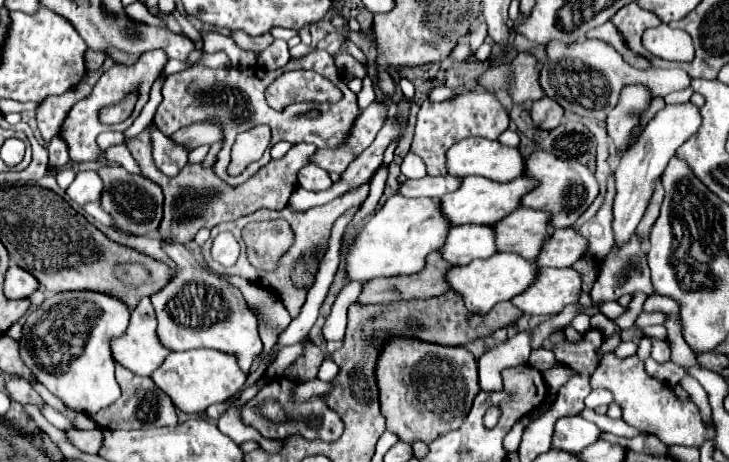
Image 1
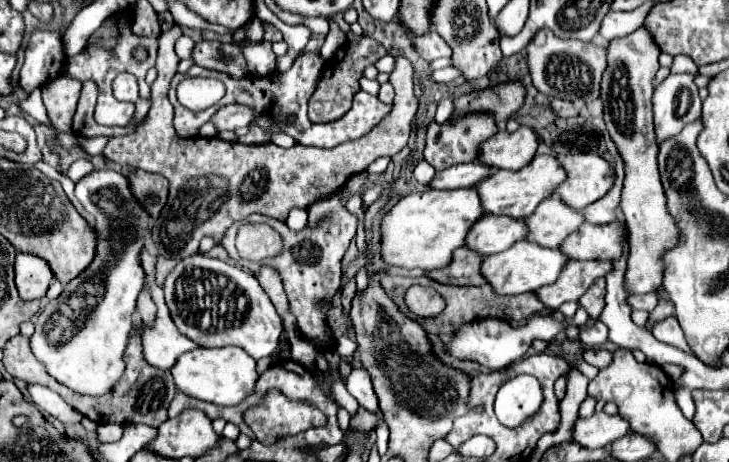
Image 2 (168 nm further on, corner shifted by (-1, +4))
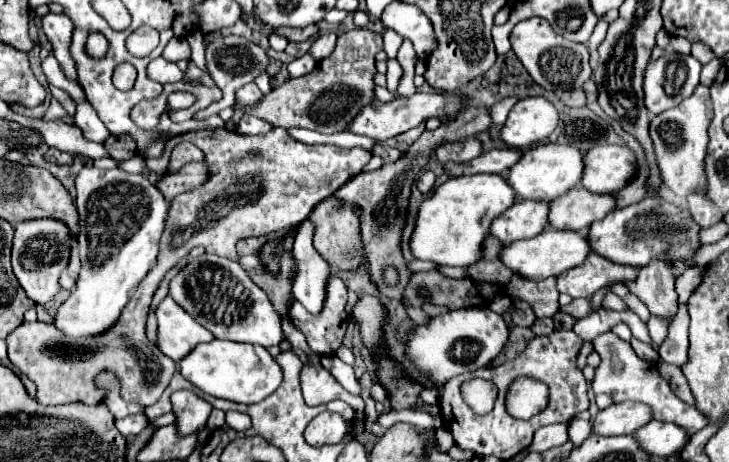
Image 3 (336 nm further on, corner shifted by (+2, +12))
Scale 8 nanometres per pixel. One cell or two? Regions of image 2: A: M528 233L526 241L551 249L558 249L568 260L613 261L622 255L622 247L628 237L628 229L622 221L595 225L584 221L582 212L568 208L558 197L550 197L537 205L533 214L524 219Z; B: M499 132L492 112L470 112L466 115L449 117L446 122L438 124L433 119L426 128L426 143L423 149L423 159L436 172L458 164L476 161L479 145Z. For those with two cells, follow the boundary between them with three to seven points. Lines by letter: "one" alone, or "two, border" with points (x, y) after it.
A: two, border (584, 221), (570, 234), (558, 248)
B: one

